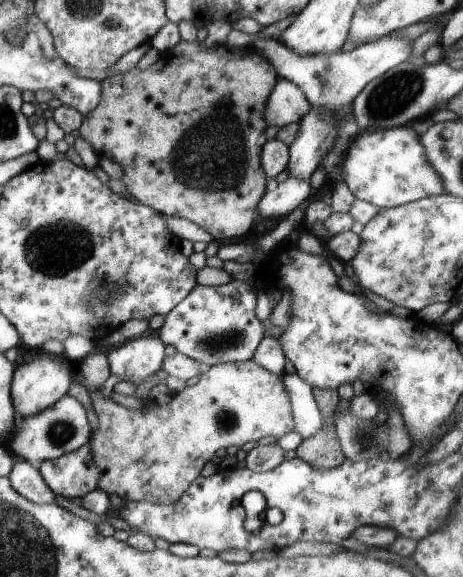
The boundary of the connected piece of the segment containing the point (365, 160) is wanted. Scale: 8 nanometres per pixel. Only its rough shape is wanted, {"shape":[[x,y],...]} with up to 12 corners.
{"shape":[[410,124],[359,134],[343,182],[381,210],[444,194]]}

